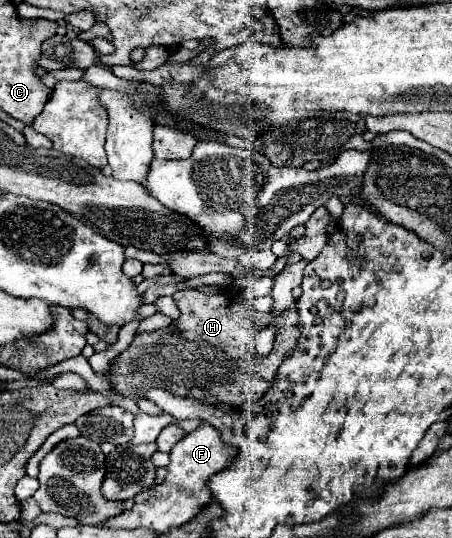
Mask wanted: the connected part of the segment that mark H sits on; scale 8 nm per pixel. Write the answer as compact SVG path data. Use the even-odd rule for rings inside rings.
M185 289L177 291L177 305L181 311L179 323L173 321L171 327L165 329L135 333L131 347L127 347L127 351L123 351L123 355L111 363L111 373L107 373L113 391L135 399L141 411L149 415L164 413L152 401L143 399L143 391L155 387L211 407L243 407L251 401L259 401L273 387L283 359L297 347L299 313L287 309L283 315L275 315L275 327L279 327L279 331L275 333L275 347L271 355L261 357L251 351L255 331L261 331L271 321L271 295L253 299L253 295L243 291L229 297L229 291L207 295L195 289ZM251 301L253 307L259 307L259 311L265 313L253 309Z

